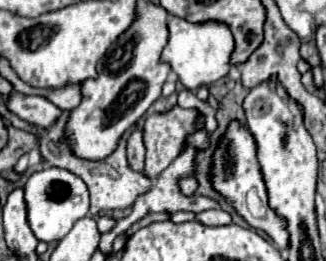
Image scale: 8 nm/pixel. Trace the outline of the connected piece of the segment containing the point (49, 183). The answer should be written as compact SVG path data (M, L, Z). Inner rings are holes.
M55 166L31 174L31 178L25 184L25 202L27 220L33 234L37 236L37 240L45 240L47 244L61 240L79 218L89 214L89 190L85 182L73 172Z

